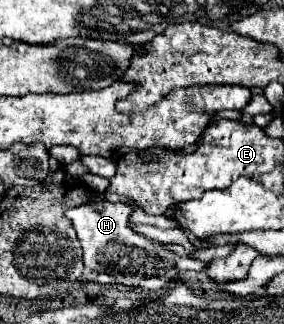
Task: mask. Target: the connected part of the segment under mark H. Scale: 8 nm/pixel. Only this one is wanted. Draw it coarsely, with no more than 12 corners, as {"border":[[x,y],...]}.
{"border":[[131,206],[67,210],[83,264],[117,284],[161,290],[189,258],[135,234]]}

